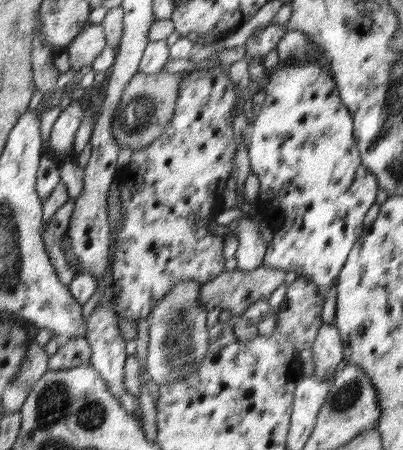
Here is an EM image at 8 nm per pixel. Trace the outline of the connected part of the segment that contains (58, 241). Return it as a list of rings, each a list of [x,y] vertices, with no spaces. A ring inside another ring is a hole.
[[[68,198],[68,202],[54,213],[54,216],[50,218],[46,226],[43,226],[41,230],[41,237],[45,241],[45,249],[49,251],[59,278],[66,285],[71,284],[77,275],[77,272],[72,269],[72,265],[68,263],[62,246],[62,239],[67,234],[74,206],[76,206],[75,200]]]

